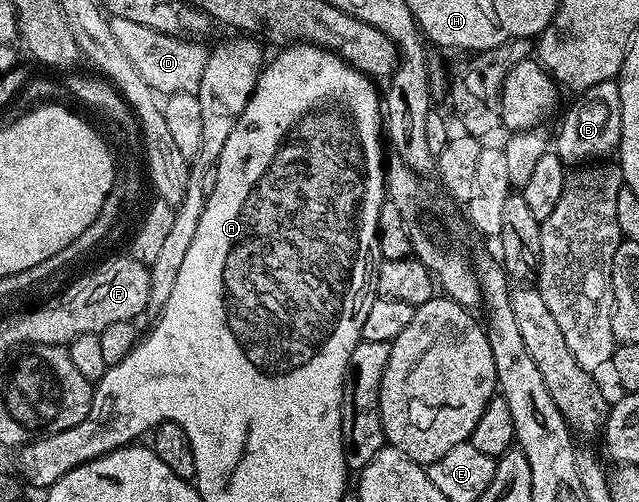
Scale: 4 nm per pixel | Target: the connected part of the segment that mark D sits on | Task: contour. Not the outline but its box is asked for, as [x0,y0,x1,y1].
[110,17,210,95]

